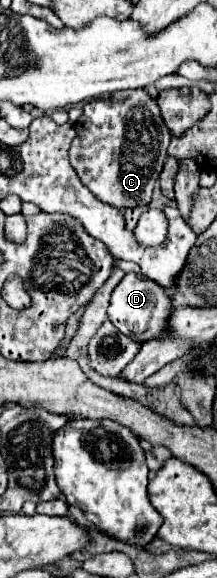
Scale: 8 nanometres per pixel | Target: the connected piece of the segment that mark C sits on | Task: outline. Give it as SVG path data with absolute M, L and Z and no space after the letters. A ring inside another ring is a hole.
M144 89L118 91L92 99L74 123L76 137L70 145L70 163L80 181L104 203L116 209L146 207L154 183L166 163L170 131L162 121L156 99Z

